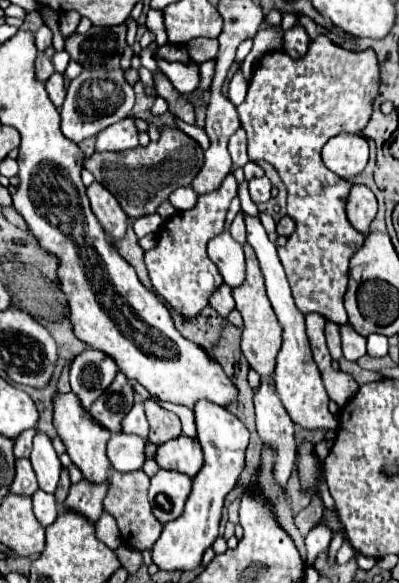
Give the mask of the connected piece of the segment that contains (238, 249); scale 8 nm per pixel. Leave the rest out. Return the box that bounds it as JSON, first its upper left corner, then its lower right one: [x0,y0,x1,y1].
[208,196,246,288]

